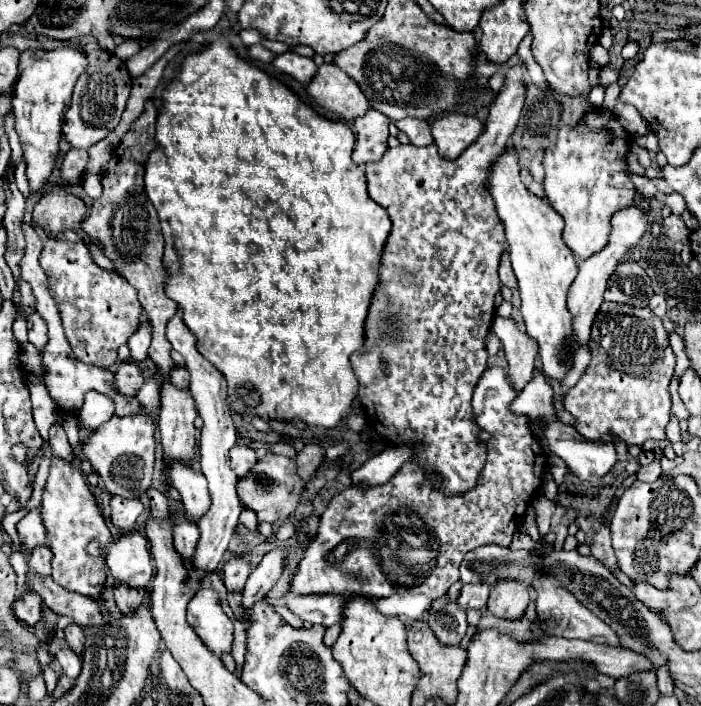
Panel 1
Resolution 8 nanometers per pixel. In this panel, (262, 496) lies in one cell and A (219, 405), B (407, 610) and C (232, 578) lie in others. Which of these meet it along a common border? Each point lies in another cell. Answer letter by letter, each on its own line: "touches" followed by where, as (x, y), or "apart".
A: touches (237, 493)
B: apart
C: apart

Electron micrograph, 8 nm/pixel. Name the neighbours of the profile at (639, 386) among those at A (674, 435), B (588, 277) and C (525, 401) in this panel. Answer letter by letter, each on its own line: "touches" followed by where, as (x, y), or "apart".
A: touches (666, 426)
B: touches (593, 322)
C: touches (583, 435)

